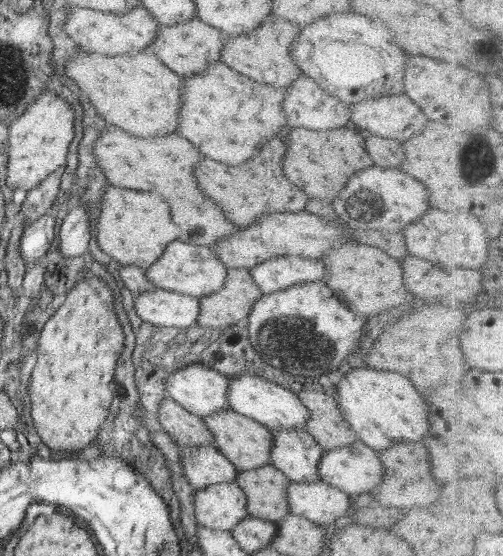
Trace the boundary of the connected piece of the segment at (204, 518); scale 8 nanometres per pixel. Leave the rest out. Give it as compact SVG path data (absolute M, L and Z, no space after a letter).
M220 482L195 489L194 516L199 524L214 530L231 531L239 520L250 516L246 510L246 495L236 482Z

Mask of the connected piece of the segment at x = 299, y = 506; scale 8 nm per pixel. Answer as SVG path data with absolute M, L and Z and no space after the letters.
M321 480L310 483L288 483L290 512L320 524L334 524L349 514L351 498L348 493Z

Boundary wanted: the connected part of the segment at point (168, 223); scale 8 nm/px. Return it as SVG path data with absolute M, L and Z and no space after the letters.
M112 185L102 196L98 208L100 215L96 232L99 248L116 258L121 265L148 268L163 255L173 240L180 238L181 230L174 224L169 202L154 192Z

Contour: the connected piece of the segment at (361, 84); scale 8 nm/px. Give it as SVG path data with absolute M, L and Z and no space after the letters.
M362 14L320 18L293 40L291 56L304 74L346 104L405 92L406 52L398 48L380 20Z

